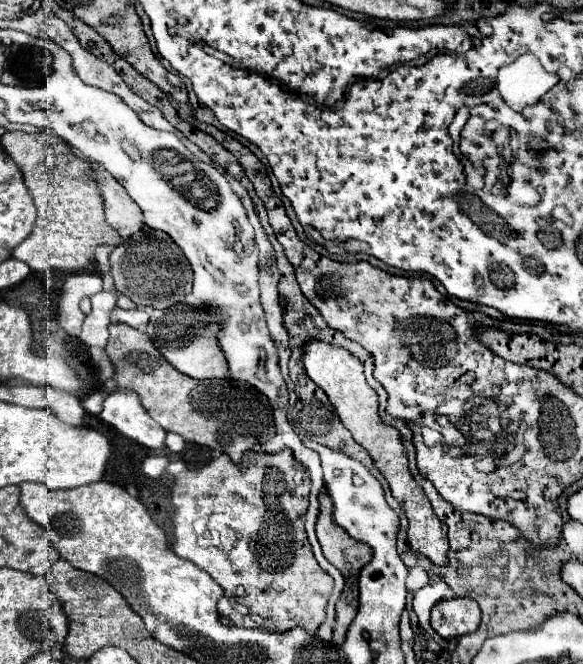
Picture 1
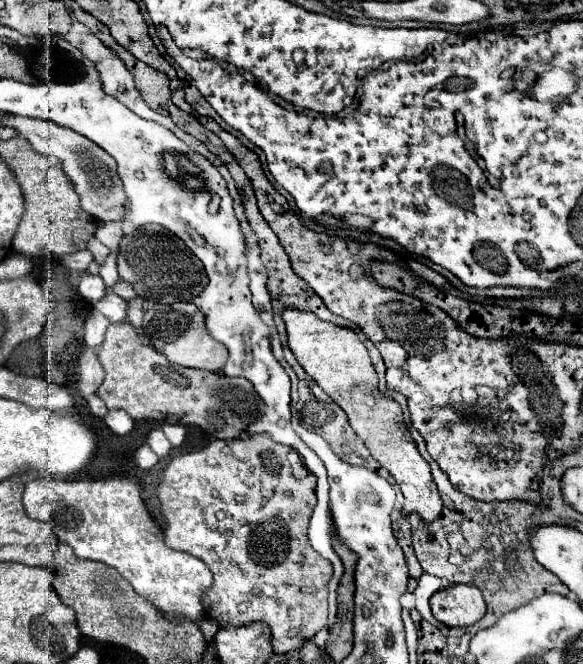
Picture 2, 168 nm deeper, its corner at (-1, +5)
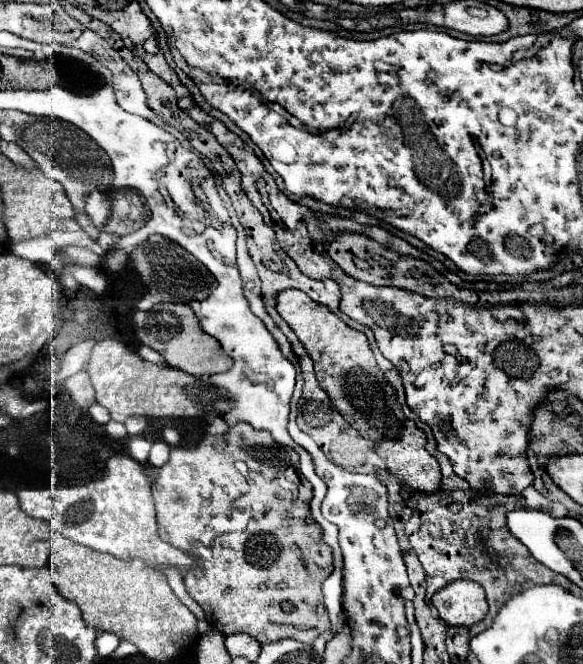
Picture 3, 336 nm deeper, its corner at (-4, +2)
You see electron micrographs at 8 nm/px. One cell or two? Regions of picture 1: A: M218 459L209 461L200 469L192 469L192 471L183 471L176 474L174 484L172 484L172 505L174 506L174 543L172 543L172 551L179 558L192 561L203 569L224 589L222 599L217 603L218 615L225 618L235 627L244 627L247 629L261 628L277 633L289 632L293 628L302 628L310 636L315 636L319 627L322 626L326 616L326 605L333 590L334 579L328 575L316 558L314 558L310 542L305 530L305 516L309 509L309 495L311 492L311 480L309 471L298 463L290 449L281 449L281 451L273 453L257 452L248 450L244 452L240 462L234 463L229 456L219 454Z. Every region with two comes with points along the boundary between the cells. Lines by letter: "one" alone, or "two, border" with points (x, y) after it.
A: one

